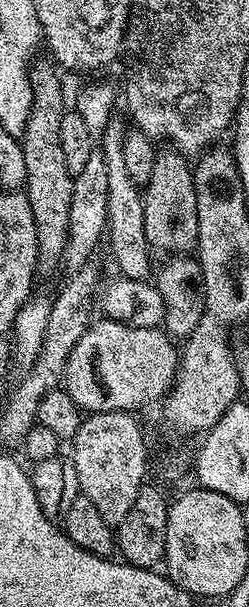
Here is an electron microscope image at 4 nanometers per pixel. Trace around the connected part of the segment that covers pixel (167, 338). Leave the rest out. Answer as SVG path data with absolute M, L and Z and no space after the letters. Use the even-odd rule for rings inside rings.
M106 317L92 322L87 332L73 347L69 355L67 371L63 375L65 390L78 405L80 412L130 411L138 412L138 407L147 407L150 403L158 404L175 383L179 372L180 348L176 340L159 327L130 327L128 323L118 323Z

